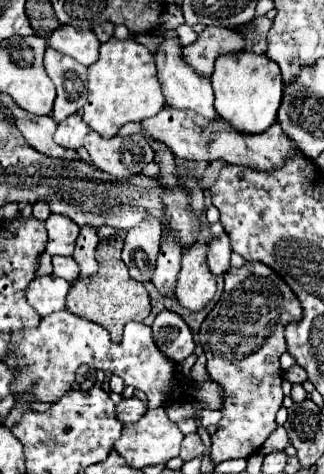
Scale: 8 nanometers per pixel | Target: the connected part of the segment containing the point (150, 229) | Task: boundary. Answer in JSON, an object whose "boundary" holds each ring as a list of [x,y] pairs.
{"boundary":[[[146,217],[140,225],[132,227],[126,233],[122,259],[128,265],[132,279],[140,283],[148,283],[152,279],[152,271],[156,267],[156,257],[160,251],[160,235],[160,221],[152,217]]]}

